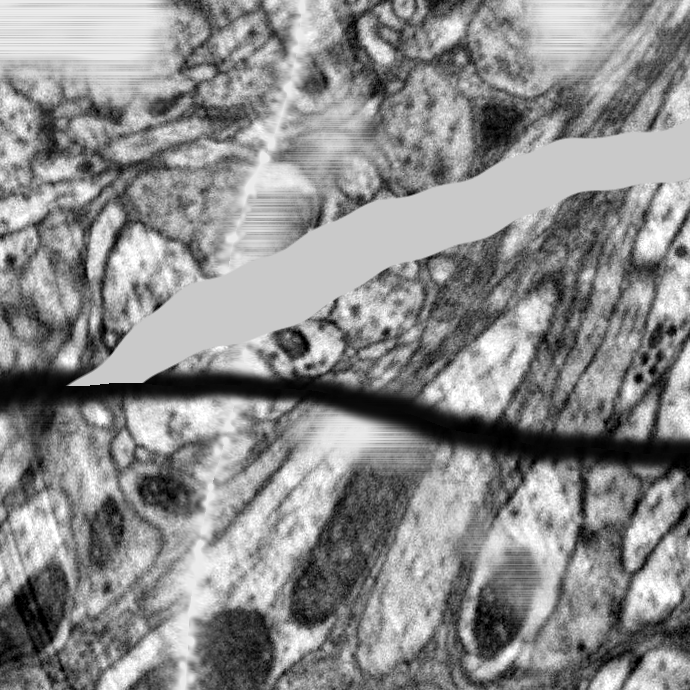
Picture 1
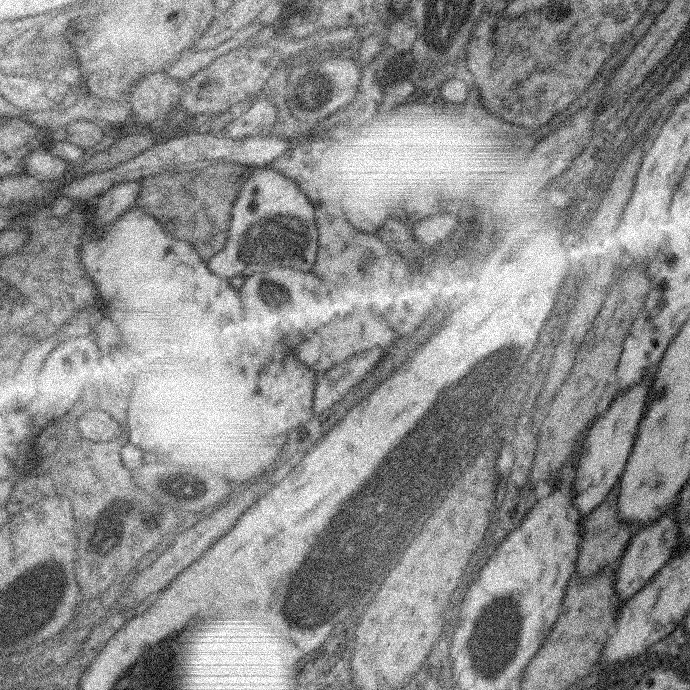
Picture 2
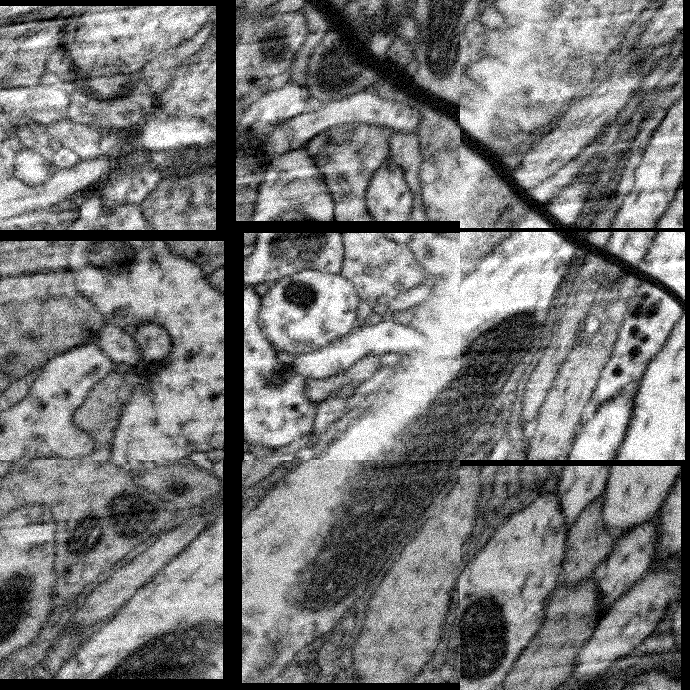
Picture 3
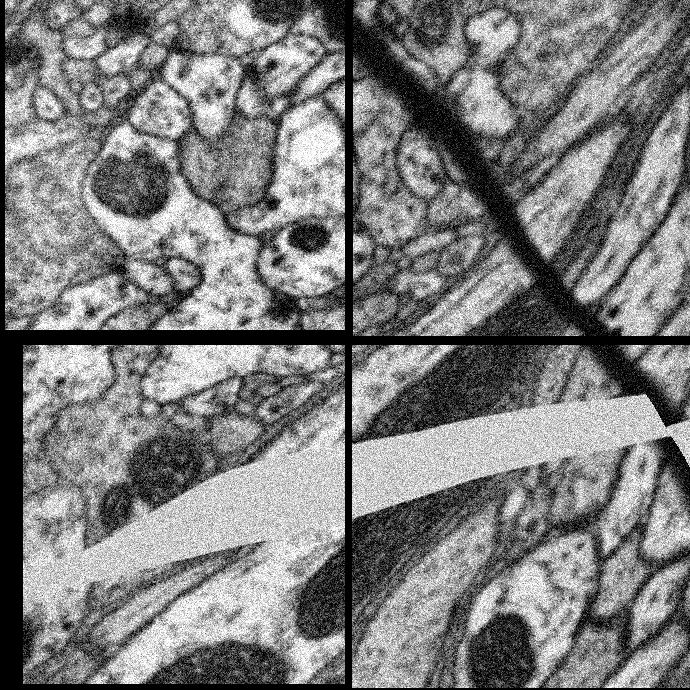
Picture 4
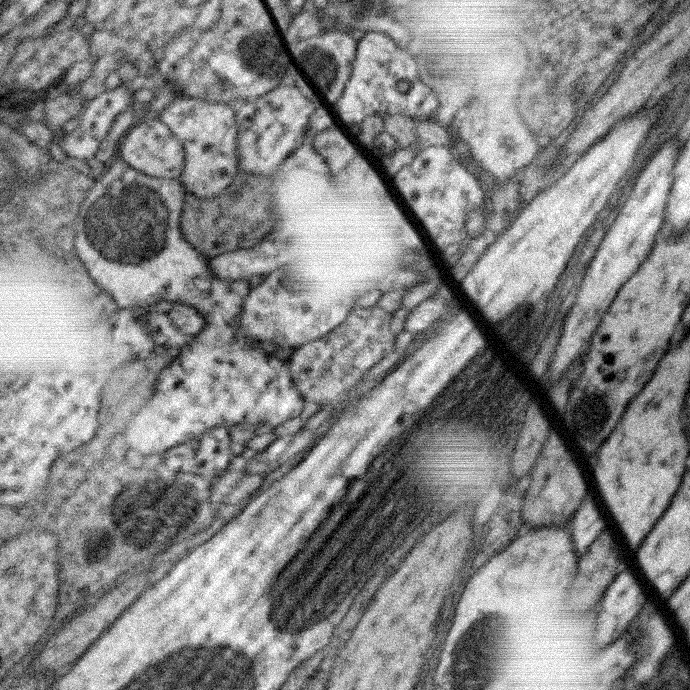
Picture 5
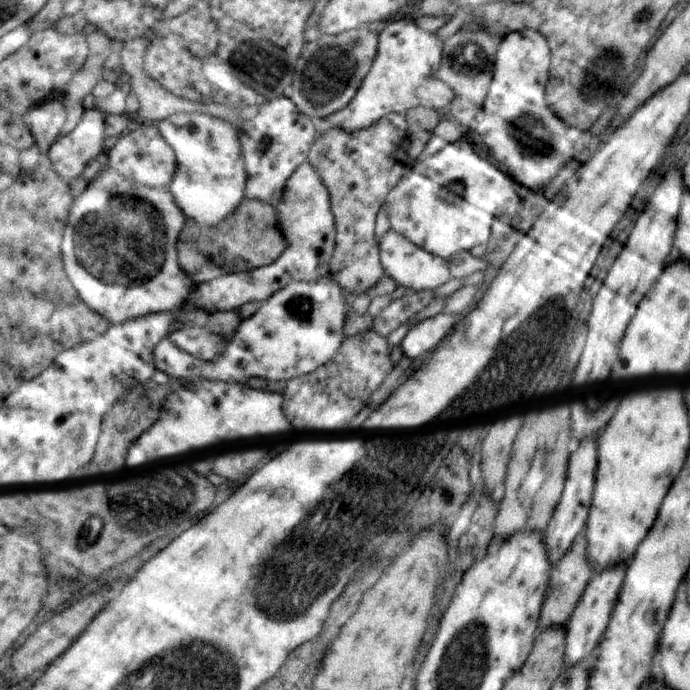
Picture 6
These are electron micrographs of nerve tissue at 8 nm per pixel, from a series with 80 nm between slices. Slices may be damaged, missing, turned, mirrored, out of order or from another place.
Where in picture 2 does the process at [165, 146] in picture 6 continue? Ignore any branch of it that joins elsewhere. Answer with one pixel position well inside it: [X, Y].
[118, 201]

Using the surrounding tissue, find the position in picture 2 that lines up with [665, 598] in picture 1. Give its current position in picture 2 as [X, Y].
[664, 616]

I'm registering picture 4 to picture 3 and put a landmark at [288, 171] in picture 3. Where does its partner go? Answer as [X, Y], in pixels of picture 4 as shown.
[298, 126]

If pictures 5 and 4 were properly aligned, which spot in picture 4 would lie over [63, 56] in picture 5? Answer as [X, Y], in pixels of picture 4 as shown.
[63, 15]

